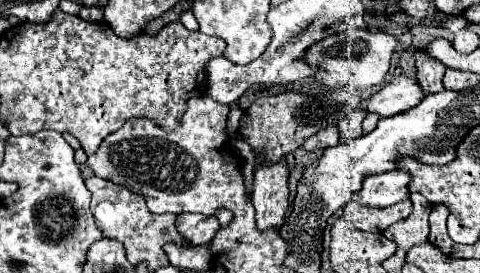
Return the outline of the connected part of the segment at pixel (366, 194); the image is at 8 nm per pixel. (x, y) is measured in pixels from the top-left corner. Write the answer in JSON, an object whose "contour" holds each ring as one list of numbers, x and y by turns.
{"contour":[[390,170,390,172,366,176,364,186,358,192,358,202,372,208,390,206,394,202,408,198,410,194,408,182,410,182,410,176,402,170]]}

